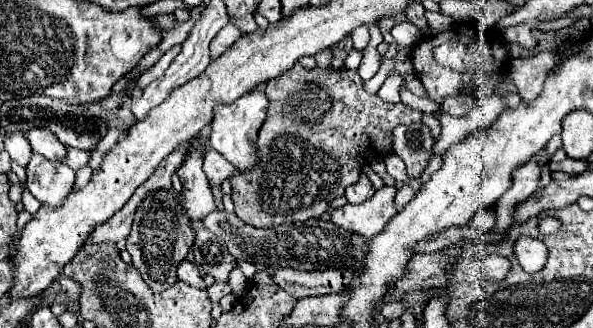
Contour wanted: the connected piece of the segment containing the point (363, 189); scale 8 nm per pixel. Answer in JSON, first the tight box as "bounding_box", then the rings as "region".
{"bounding_box":[353,173,375,199],"region":[[[365,173],[361,175],[361,179],[359,179],[353,187],[357,187],[357,197],[359,197],[359,199],[367,199],[367,197],[371,197],[373,191],[375,191],[373,185],[371,185],[371,181],[369,181],[369,177],[367,177]]]}

